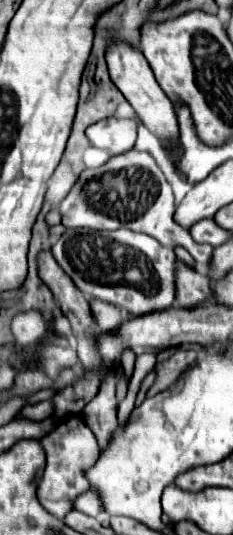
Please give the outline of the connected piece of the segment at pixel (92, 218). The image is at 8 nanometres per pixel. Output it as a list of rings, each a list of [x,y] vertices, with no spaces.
[[[128,150],[124,154],[110,158],[100,168],[84,170],[78,182],[68,192],[68,196],[60,200],[58,212],[62,216],[62,226],[66,228],[92,228],[92,230],[130,228],[134,232],[144,232],[156,238],[166,248],[184,246],[192,254],[196,266],[208,266],[212,260],[214,248],[192,242],[188,230],[174,222],[172,188],[148,152]]]

